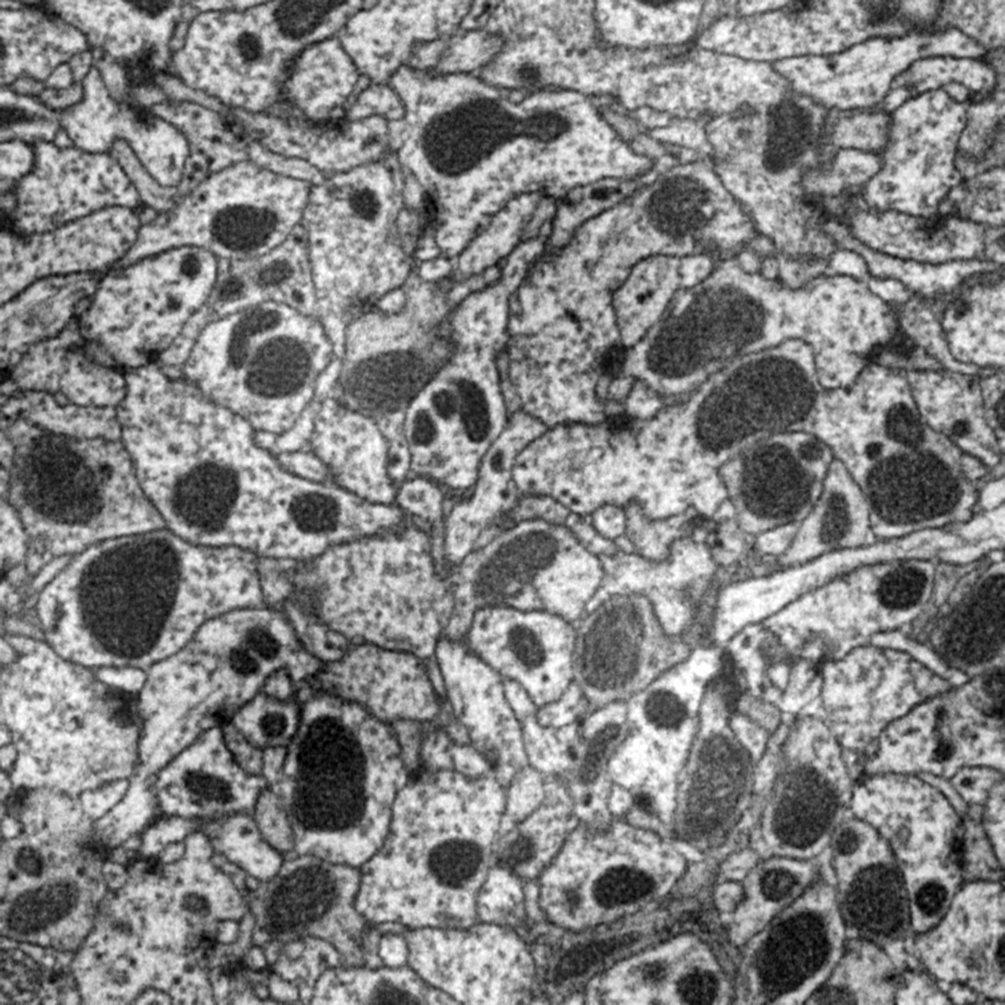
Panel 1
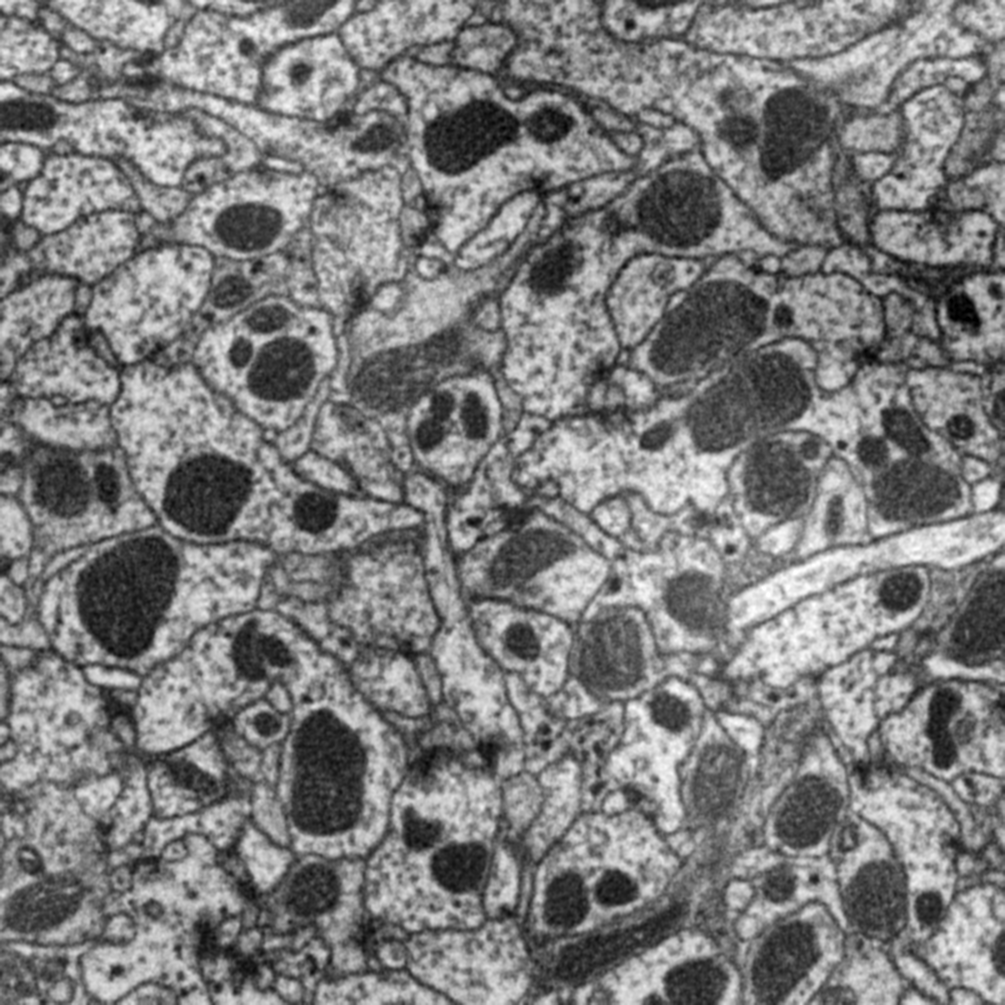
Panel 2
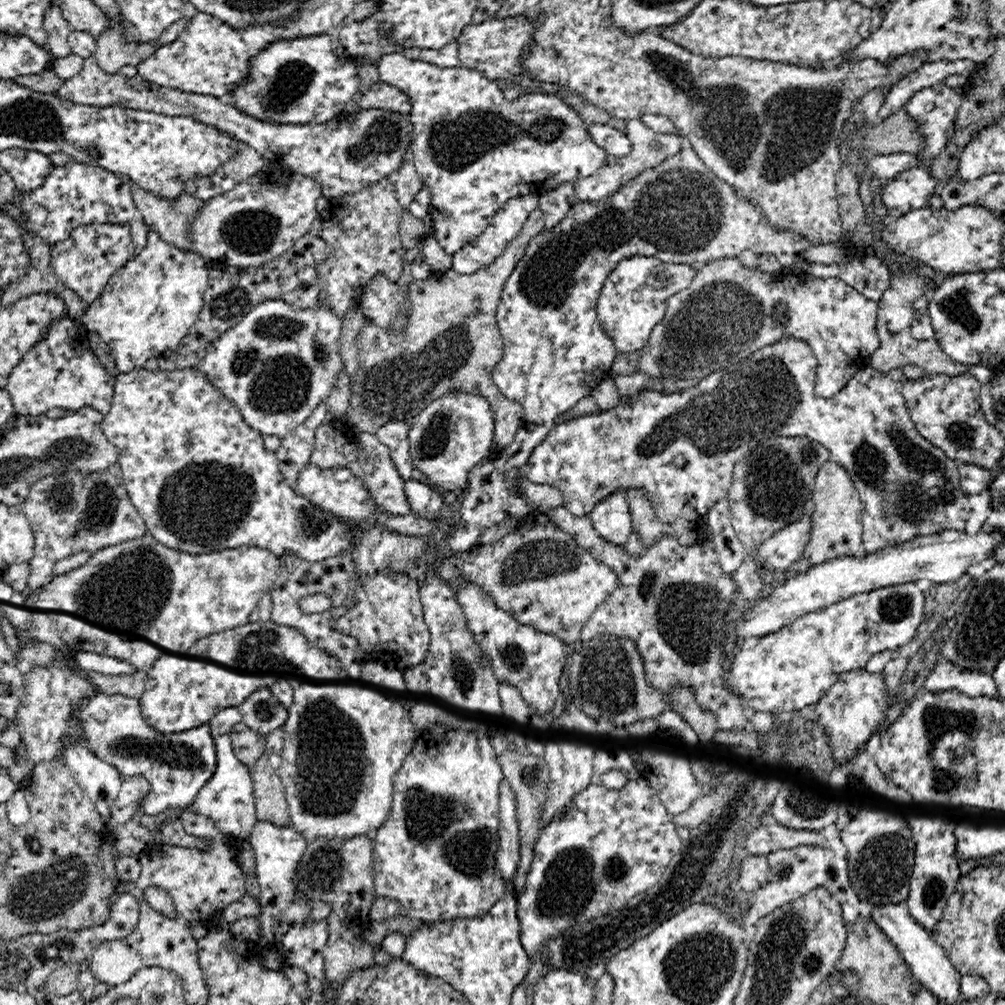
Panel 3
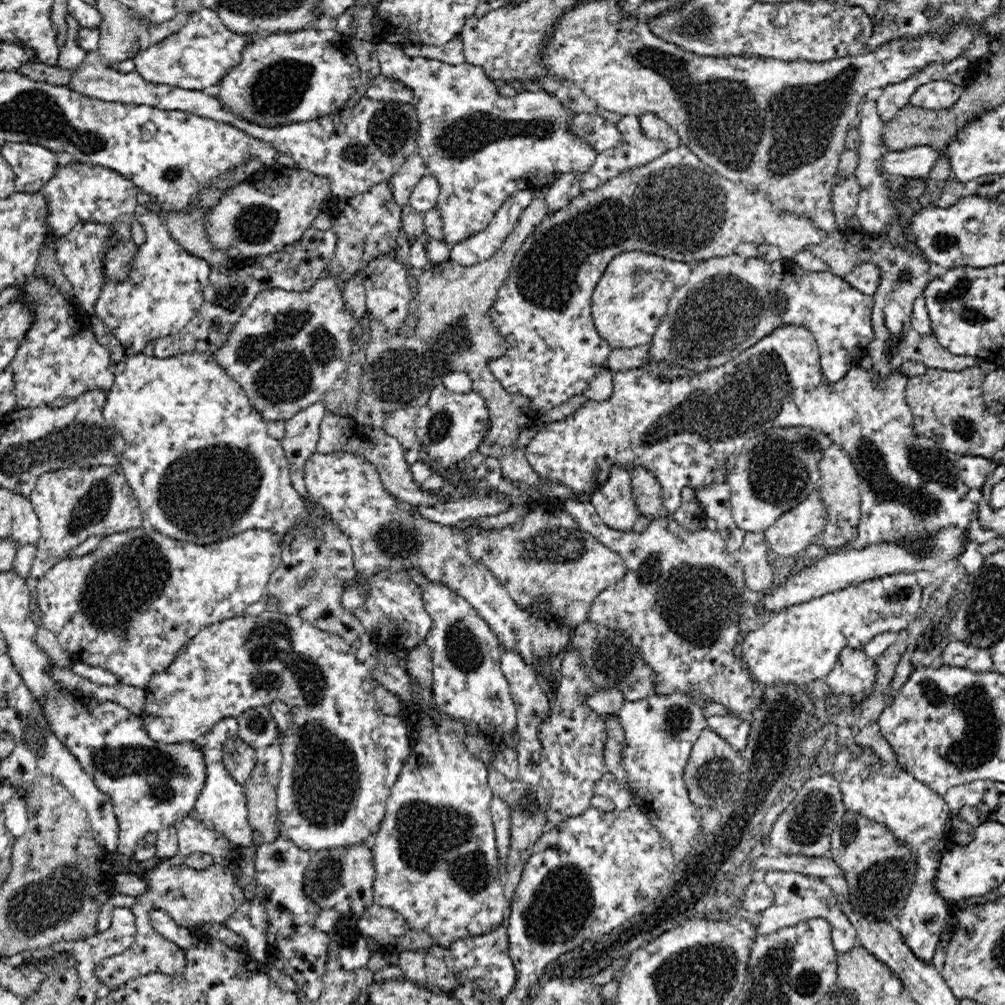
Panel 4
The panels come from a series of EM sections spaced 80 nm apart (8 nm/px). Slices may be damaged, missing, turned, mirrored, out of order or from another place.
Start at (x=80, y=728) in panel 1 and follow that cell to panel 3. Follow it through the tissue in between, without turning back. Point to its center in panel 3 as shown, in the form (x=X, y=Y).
(x=52, y=691)

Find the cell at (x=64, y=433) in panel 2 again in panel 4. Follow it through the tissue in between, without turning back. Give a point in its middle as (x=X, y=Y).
(x=41, y=439)

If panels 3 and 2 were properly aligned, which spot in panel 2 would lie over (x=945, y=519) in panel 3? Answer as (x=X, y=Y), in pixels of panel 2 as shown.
(x=947, y=509)

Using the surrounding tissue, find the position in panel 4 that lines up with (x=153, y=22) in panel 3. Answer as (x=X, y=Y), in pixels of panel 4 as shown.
(x=154, y=19)

